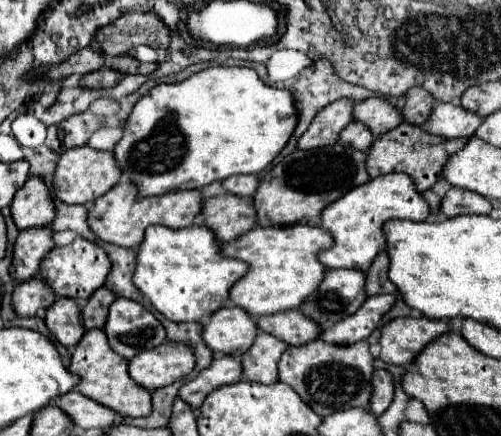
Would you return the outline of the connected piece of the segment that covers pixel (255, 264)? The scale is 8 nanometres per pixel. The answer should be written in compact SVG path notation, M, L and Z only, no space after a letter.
M271 225L253 227L249 233L237 239L237 243L225 243L223 253L229 257L245 259L249 271L237 285L233 285L229 297L235 305L251 313L251 317L273 315L285 309L297 309L309 295L317 291L327 269L319 261L319 253L335 245L331 233L317 225Z

